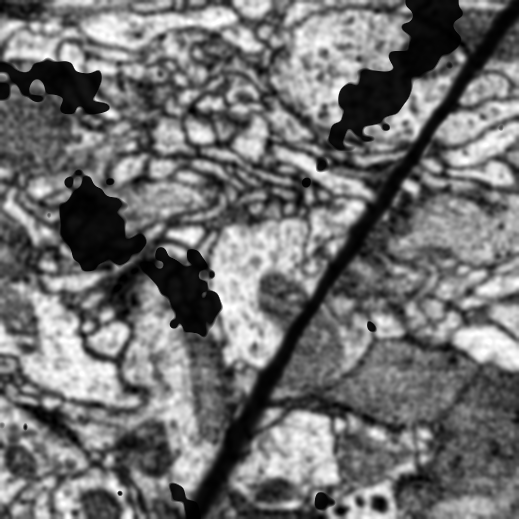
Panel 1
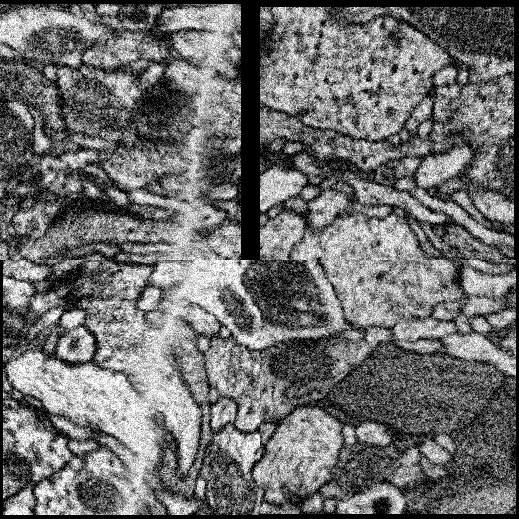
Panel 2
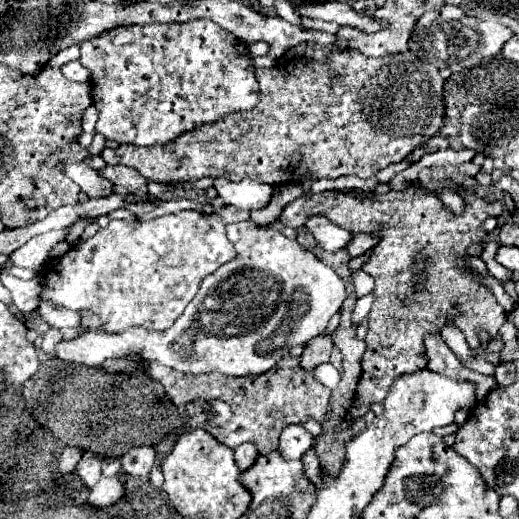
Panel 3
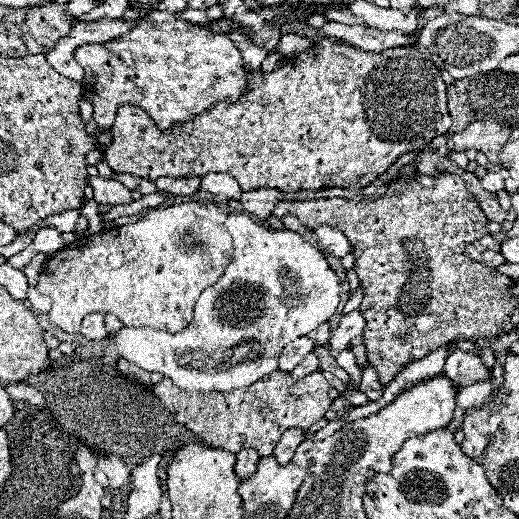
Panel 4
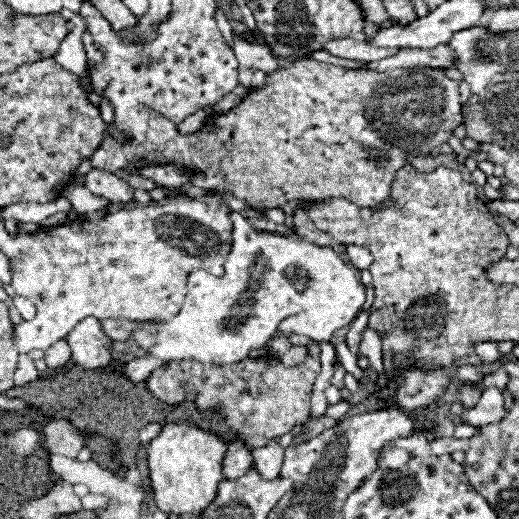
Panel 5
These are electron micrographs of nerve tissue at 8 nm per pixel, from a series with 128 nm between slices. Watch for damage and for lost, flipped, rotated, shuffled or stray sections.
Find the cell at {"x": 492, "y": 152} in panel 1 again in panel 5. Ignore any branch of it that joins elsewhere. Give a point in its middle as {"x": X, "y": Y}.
{"x": 113, "y": 189}

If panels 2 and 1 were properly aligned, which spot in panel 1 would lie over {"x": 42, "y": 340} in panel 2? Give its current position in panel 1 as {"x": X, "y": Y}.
{"x": 65, "y": 350}

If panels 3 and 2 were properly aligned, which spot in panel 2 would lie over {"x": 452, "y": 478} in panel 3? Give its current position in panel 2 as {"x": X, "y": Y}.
{"x": 73, "y": 482}

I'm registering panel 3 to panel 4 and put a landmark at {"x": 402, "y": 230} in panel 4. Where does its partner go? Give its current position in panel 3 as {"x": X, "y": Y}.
{"x": 408, "y": 231}

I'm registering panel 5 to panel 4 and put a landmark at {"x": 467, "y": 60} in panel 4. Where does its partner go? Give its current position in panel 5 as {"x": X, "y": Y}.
{"x": 480, "y": 66}

